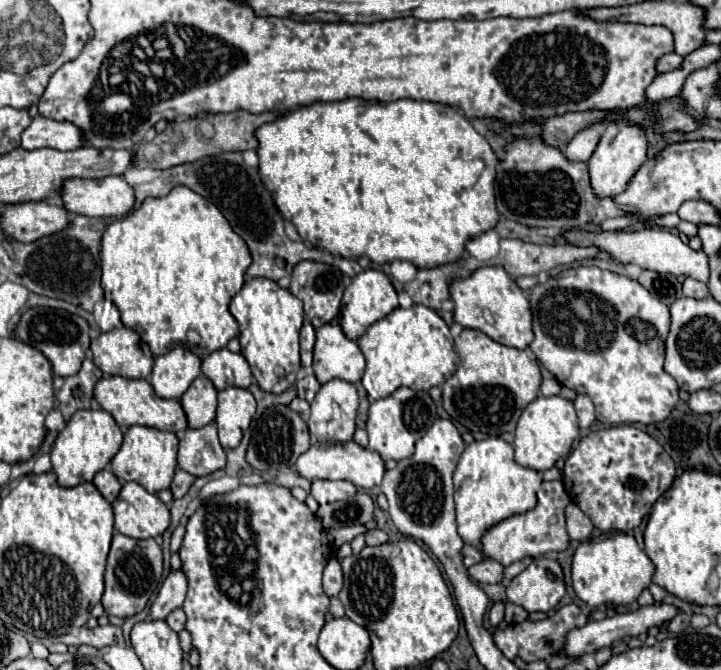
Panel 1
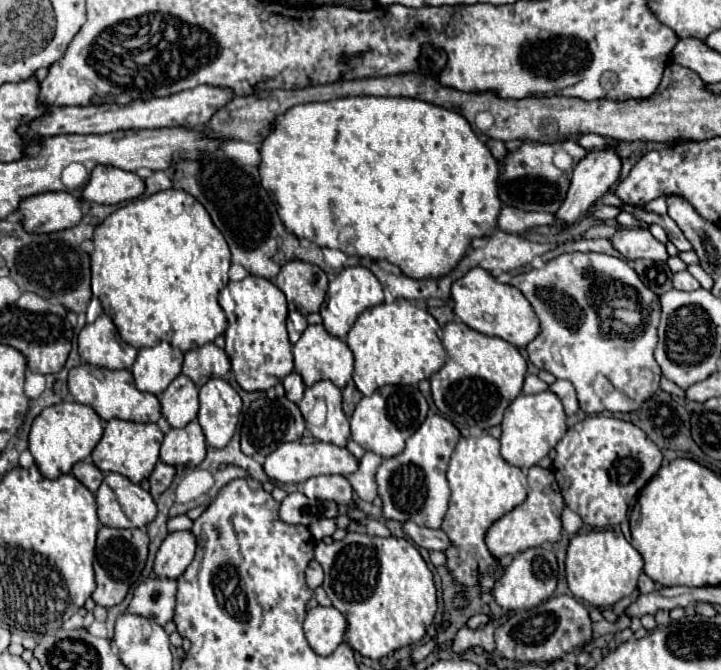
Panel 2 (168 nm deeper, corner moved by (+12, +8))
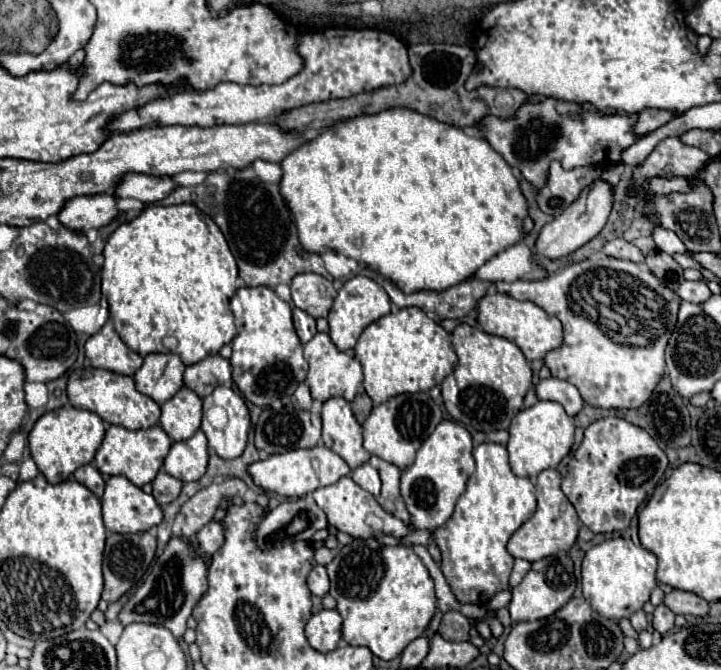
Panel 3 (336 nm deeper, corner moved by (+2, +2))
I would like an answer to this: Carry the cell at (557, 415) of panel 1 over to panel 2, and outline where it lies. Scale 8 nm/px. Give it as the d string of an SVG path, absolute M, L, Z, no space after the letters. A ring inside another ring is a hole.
M544 390L540 394L530 394L530 396L520 394L504 412L500 454L512 466L532 468L544 456L548 456L548 452L558 444L558 440L564 434L566 434L566 414L556 394L552 394L550 390Z

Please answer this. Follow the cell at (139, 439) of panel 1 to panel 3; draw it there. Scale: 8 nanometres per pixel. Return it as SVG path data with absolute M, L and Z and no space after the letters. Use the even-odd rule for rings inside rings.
M110 426L106 430L104 442L96 452L94 464L104 476L126 476L132 484L144 486L152 482L158 474L158 470L164 464L164 458L168 456L168 450L172 446L170 436L162 430L162 426L152 426L146 430L128 430L124 426Z

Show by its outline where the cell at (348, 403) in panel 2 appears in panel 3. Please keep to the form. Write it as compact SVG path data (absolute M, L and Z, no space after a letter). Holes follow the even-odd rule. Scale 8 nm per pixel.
M360 392L356 398L354 398L354 402L352 402L352 412L354 412L354 416L356 416L356 420L362 424L364 420L366 420L366 416L370 414L370 410L372 410L372 400L370 400L370 396L366 394L366 392Z

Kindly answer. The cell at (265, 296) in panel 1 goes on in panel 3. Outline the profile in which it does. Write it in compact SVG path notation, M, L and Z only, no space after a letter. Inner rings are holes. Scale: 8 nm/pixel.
M244 286L230 301L238 329L232 340L232 378L238 390L256 406L268 406L274 398L290 396L304 382L308 362L302 356L302 344L294 332L292 308L268 286Z

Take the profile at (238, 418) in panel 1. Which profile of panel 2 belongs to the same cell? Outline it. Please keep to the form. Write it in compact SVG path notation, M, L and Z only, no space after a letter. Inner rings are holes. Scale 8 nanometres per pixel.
M210 378L200 388L198 422L210 446L224 448L232 440L240 408L242 400L226 380Z

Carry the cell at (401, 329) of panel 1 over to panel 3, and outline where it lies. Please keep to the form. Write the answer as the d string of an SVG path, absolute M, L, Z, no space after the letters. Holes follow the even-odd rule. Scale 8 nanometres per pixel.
M402 308L398 314L372 322L358 338L354 356L364 370L364 390L374 404L406 392L426 392L440 384L456 366L452 332L447 332L420 308Z

